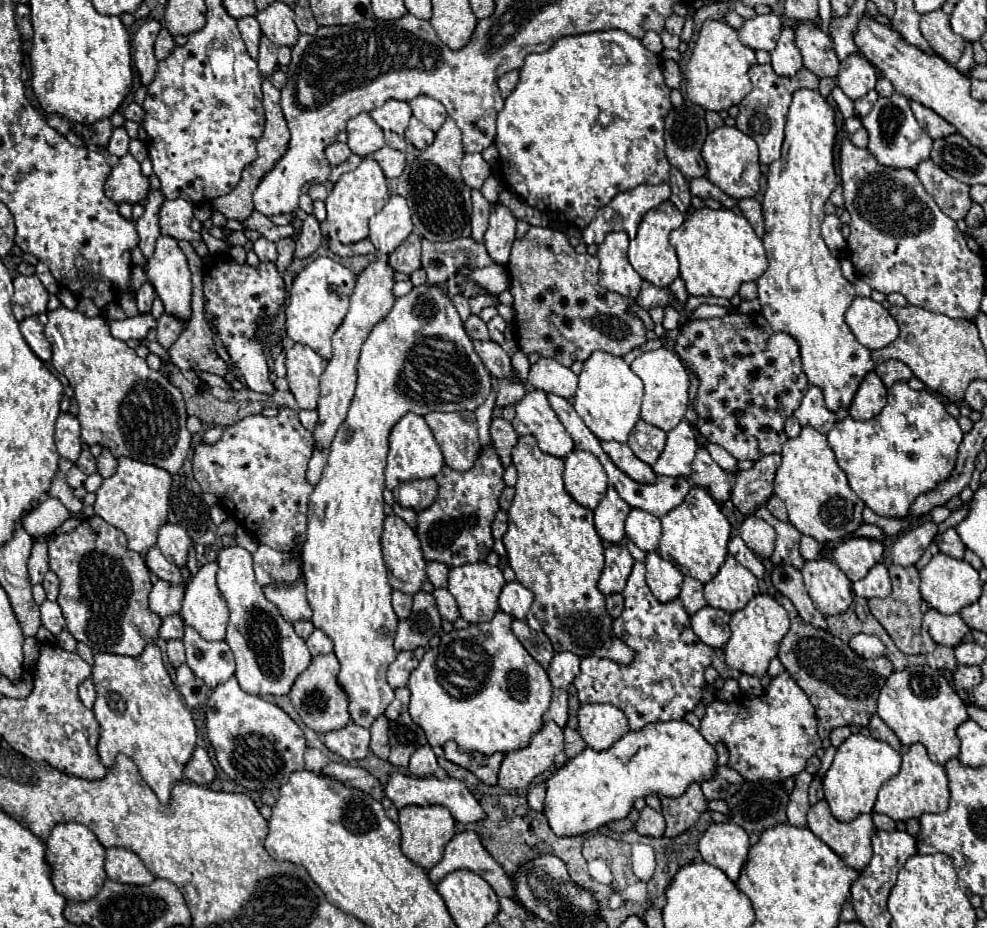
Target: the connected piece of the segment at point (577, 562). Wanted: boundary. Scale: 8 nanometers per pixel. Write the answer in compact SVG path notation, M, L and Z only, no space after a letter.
M520 436L516 446L512 448L512 464L518 472L518 482L514 486L516 494L512 500L512 506L508 508L508 532L504 534L502 542L506 546L510 568L516 574L516 580L524 584L534 594L532 608L526 616L526 622L530 628L544 632L556 652L574 652L576 656L600 656L610 658L622 664L630 664L634 658L634 652L618 638L614 638L612 632L612 618L606 612L604 594L598 590L598 578L604 568L604 546L602 538L598 536L594 528L594 514L590 508L580 506L574 502L574 498L564 488L564 460L544 454L538 448L536 438Z

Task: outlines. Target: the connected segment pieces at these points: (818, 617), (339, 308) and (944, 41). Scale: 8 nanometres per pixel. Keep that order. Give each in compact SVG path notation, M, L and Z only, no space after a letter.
M790 564L774 566L774 570L772 570L772 584L776 586L776 590L780 594L784 594L786 598L792 600L792 604L796 606L800 618L806 624L812 624L814 628L826 630L826 618L816 610L814 602L810 600L810 596L806 592L806 586L802 582L800 570L796 570Z
M320 256L312 264L308 264L294 278L294 284L290 290L290 300L286 306L286 334L288 334L288 338L310 346L322 358L330 360L330 356L332 356L330 340L348 312L348 298L352 296L354 284L356 284L356 276L346 266L342 266L340 262L334 262L328 256Z
M942 10L924 14L922 22L920 22L920 30L922 30L924 38L928 40L928 44L936 50L936 54L940 54L946 62L950 62L954 66L960 60L966 42L962 36L952 32L950 18Z

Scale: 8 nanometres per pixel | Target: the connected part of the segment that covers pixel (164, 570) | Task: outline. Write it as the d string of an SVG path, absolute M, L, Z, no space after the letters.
M156 546L150 548L150 552L144 556L144 560L146 560L148 568L150 568L160 580L166 580L166 582L172 582L172 584L178 584L178 586L184 584L184 578L182 578L180 568L174 566L174 564L170 564Z

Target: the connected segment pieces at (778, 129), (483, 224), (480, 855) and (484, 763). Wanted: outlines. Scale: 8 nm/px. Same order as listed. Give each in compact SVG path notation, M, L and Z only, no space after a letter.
M754 64L750 68L750 80L754 84L752 92L740 102L740 114L736 118L736 128L744 134L748 134L760 148L760 162L762 164L772 164L774 160L780 158L780 148L784 140L784 124L786 124L786 114L788 106L792 102L792 94L800 88L818 88L818 78L802 68L796 76L786 78L778 76L770 64Z
M472 190L472 202L474 202L474 214L472 214L472 238L476 242L484 240L484 232L488 228L488 216L490 216L490 202L482 196L480 190Z
M460 832L456 834L444 850L442 860L428 870L430 882L438 884L446 874L456 870L472 870L478 876L482 876L498 896L510 894L506 892L506 874L502 866L486 852L486 848L480 844L480 838L476 832Z
M454 742L444 744L444 756L450 762L454 762L454 764L470 770L472 774L476 774L476 778L482 780L488 786L496 784L498 770L500 770L500 764L502 764L502 758L504 758L504 754L482 756L478 752L460 752Z

